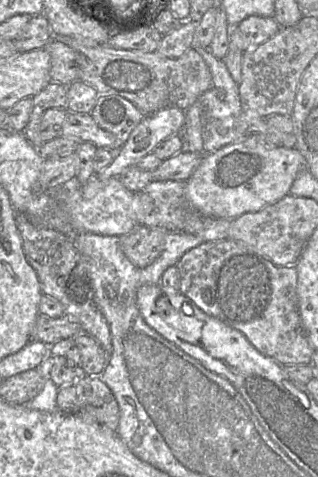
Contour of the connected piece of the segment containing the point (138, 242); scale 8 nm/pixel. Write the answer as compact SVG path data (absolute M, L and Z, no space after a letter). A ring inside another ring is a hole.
M138 225L129 233L119 237L120 248L128 260L139 268L151 265L164 248L165 228Z

